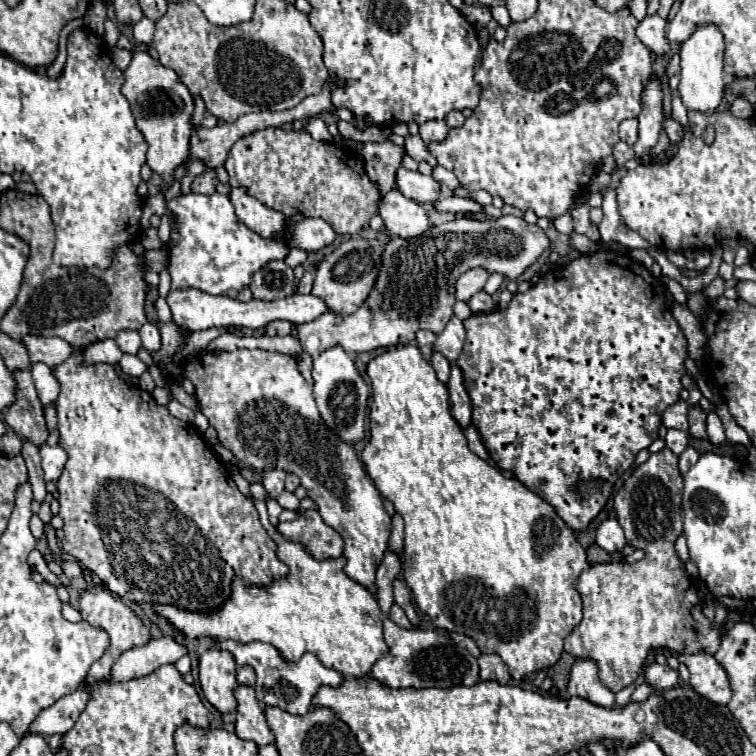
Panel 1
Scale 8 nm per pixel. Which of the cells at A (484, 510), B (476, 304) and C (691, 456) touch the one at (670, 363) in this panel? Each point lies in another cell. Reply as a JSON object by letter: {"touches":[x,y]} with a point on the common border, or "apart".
{"A":{"touches":[539,497]},"B":{"touches":[484,312]},"C":"apart"}

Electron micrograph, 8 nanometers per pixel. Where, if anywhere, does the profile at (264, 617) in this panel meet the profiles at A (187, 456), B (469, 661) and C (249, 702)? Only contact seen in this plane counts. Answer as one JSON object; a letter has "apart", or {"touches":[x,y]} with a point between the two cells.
{"A":{"touches":[239,575]},"B":{"touches":[385,645]},"C":"apart"}

